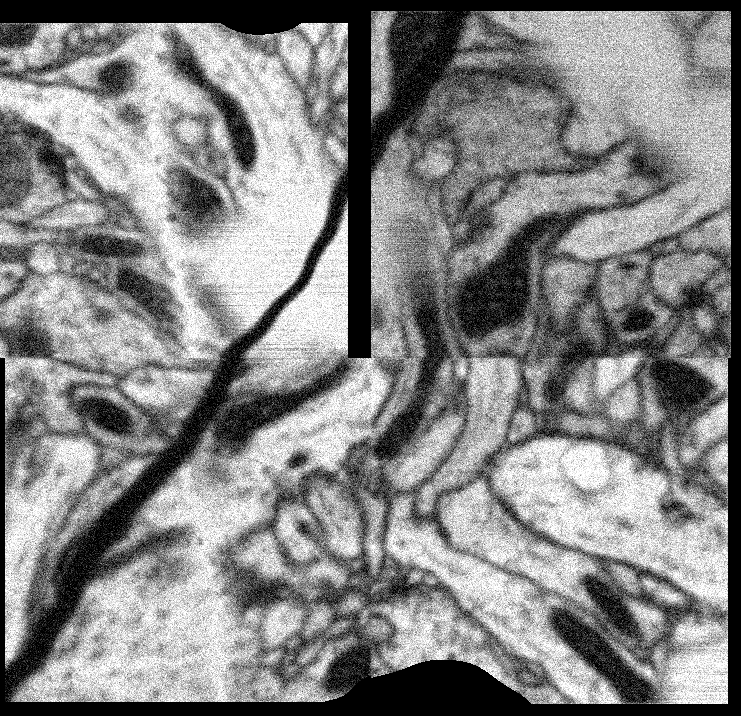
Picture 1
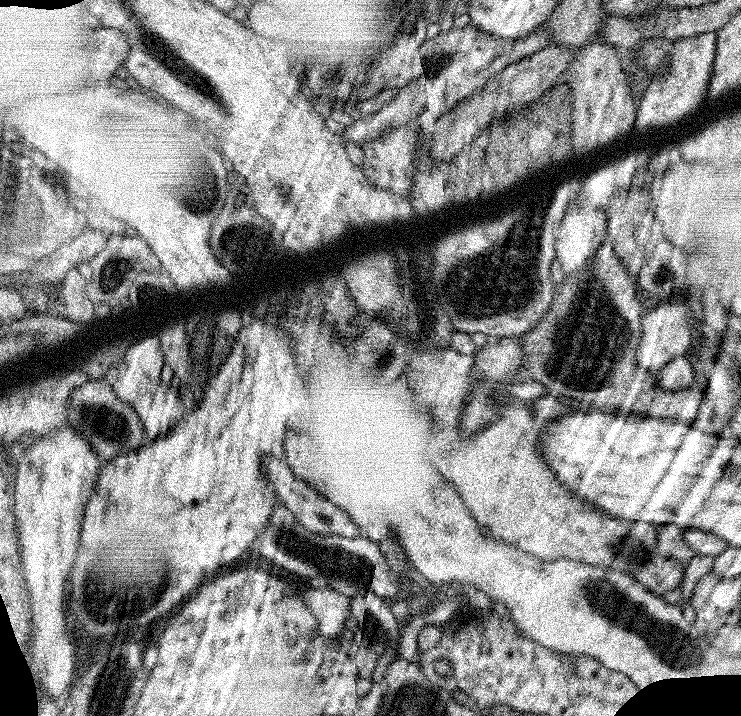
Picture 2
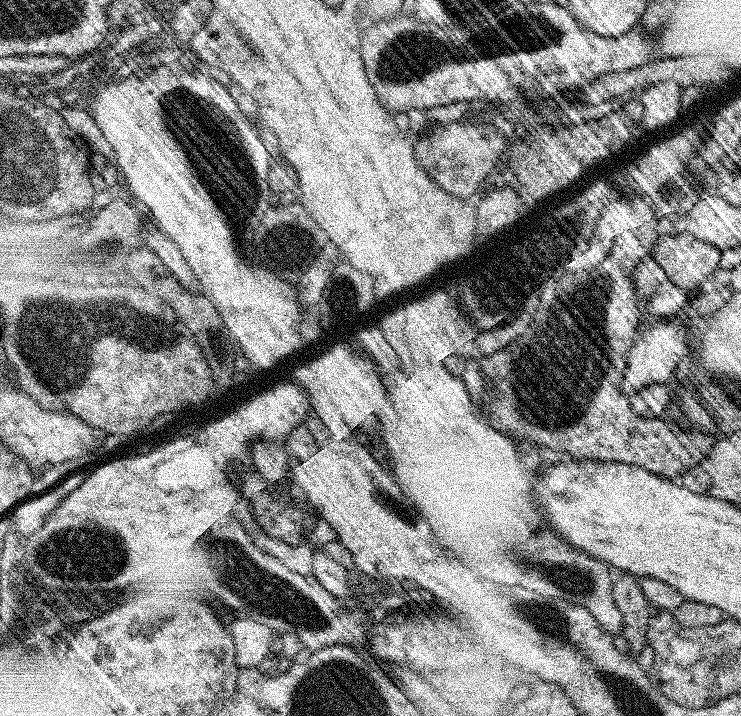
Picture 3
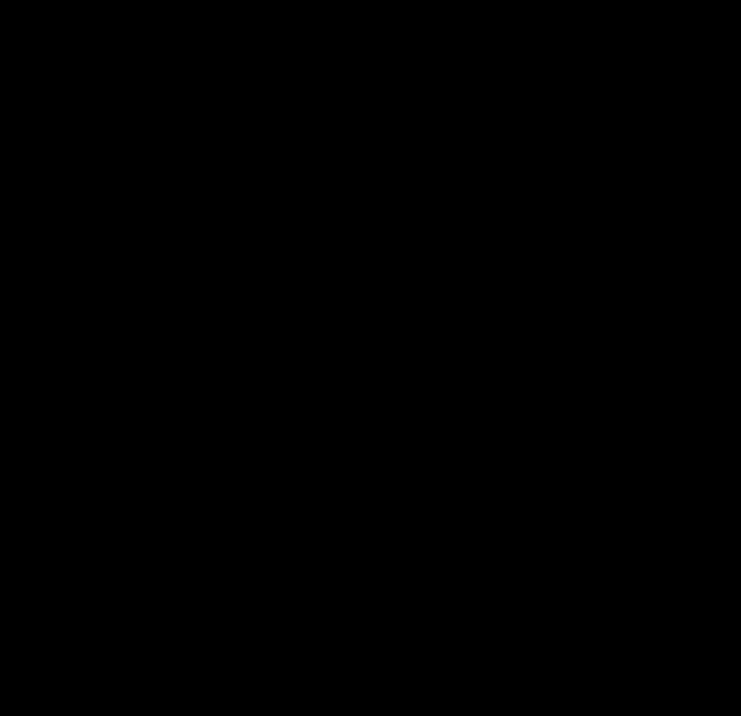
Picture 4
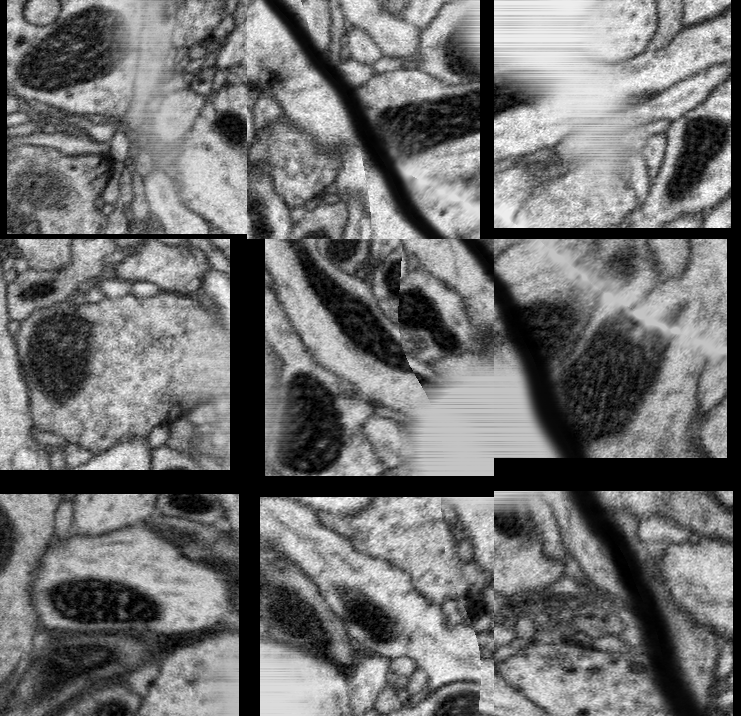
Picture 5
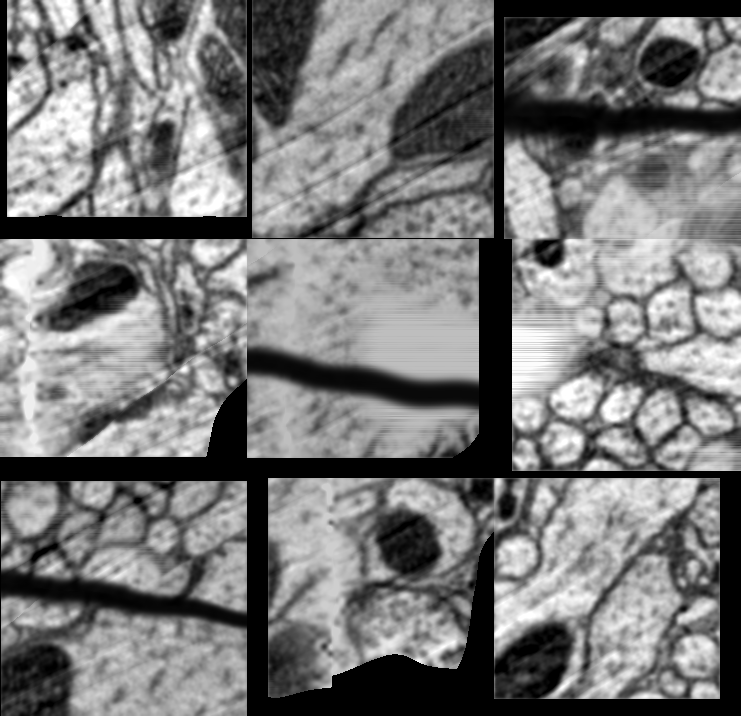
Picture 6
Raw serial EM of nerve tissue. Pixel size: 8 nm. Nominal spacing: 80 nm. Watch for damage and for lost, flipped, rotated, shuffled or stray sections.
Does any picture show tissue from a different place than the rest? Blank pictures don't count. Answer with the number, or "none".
6

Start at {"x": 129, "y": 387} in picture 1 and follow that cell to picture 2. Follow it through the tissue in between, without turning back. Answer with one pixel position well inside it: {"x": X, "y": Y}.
{"x": 139, "y": 376}

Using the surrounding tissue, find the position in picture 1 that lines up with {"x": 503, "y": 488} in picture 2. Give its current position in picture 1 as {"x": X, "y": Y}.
{"x": 480, "y": 514}

